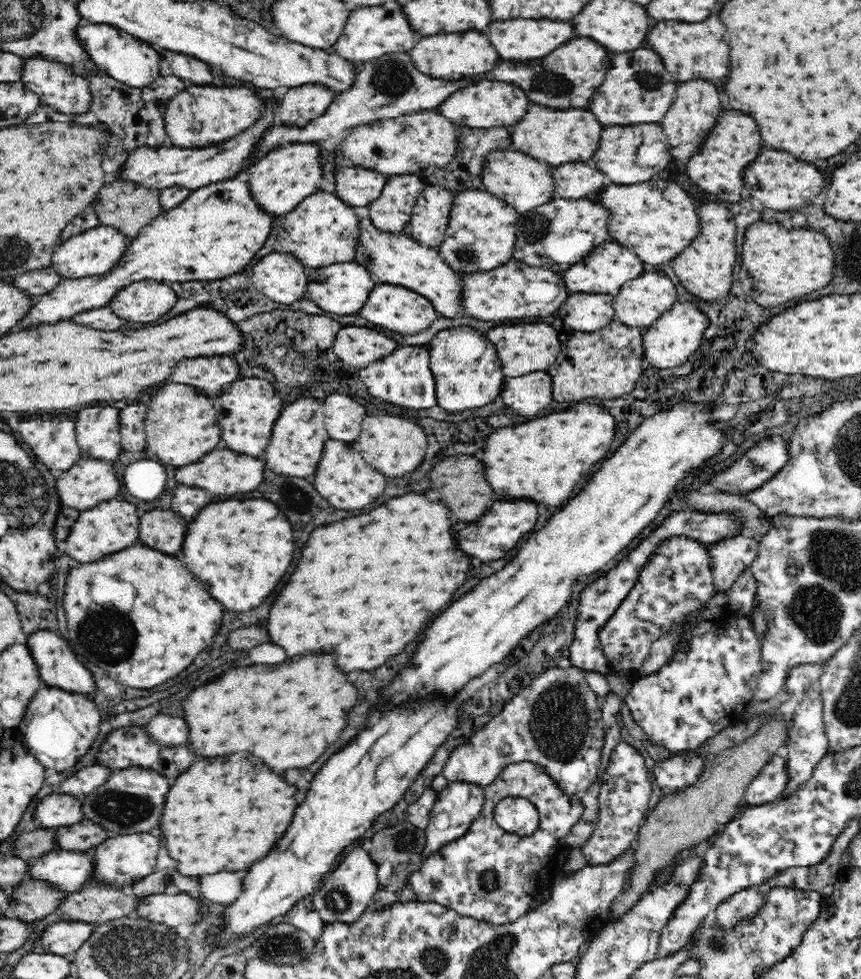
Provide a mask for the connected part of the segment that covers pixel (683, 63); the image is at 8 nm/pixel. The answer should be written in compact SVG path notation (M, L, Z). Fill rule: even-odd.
M708 16L702 22L680 22L680 20L660 20L648 32L648 46L660 54L665 68L672 70L676 80L718 80L728 74L728 44L724 42L726 28L718 16Z

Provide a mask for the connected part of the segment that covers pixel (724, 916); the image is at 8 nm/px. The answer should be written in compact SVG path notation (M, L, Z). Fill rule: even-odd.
M760 883L730 894L726 900L720 901L716 906L717 919L725 928L728 928L736 924L737 920L750 916L758 909L758 902L764 900L764 890L768 890L766 884Z

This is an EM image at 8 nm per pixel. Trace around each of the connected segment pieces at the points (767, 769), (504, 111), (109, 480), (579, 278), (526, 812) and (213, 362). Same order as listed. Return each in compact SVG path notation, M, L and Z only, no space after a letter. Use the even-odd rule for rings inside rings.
M779 750L762 765L760 772L748 783L743 794L744 801L757 805L784 797L784 792L787 792L791 782L788 756L784 750Z
M486 80L486 82L478 82L474 86L466 86L453 92L437 106L436 112L442 114L444 118L448 118L457 127L509 128L516 120L520 120L524 116L526 106L528 106L528 98L520 88L516 88L516 94L514 94L512 86Z
M84 457L80 458L70 468L57 472L54 487L62 506L84 510L84 508L96 506L100 500L114 498L118 494L118 490L120 490L120 482L118 482L116 472L114 472L114 468L110 464Z
M604 242L600 246L596 246L586 258L584 262L578 262L578 264L572 264L564 274L562 274L562 280L566 284L566 288L570 292L582 292L582 294L612 294L616 296L620 286L630 280L630 278L636 278L642 274L642 264L640 260L624 246L616 244L616 242Z
M503 798L495 806L493 817L506 832L530 836L539 827L539 813L525 798Z
M196 358L174 366L170 382L190 384L208 394L220 392L226 384L238 378L238 368L230 358Z

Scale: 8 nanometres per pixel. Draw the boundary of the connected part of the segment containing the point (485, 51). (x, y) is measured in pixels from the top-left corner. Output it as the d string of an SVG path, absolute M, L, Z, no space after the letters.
M478 30L468 32L452 32L452 34L438 34L438 36L419 36L420 42L413 44L409 55L423 74L433 78L444 78L445 80L458 80L469 77L468 74L490 72L498 60L496 48L490 44L488 36Z

